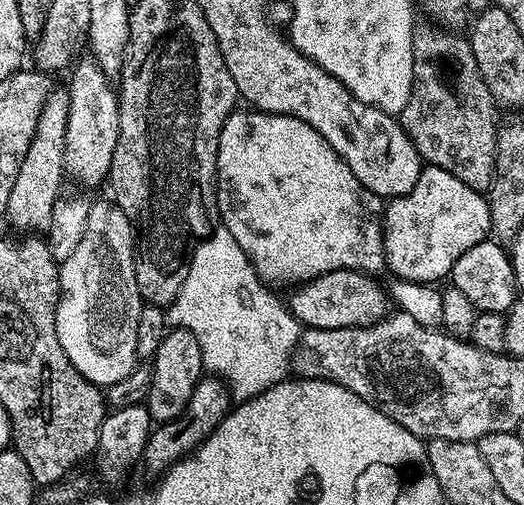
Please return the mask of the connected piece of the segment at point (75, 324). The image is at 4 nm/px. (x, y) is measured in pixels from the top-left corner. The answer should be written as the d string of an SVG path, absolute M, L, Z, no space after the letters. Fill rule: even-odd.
M111 200L100 201L91 206L86 219L86 231L74 247L70 259L59 262L60 302L56 308L56 330L58 343L66 351L66 359L74 363L76 370L87 381L107 387L126 379L138 365L138 315L142 298L136 278L136 254L134 252L134 230L126 215Z

